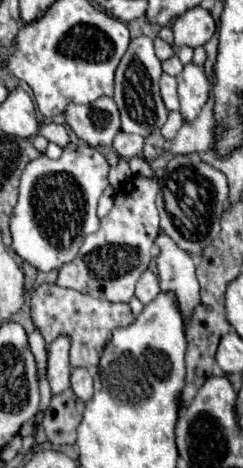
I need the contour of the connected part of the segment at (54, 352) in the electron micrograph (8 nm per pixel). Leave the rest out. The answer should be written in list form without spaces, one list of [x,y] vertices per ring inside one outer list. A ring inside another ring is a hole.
[[[59,336],[49,344],[49,364],[47,364],[47,380],[53,394],[61,394],[69,388],[69,340],[67,336]]]

